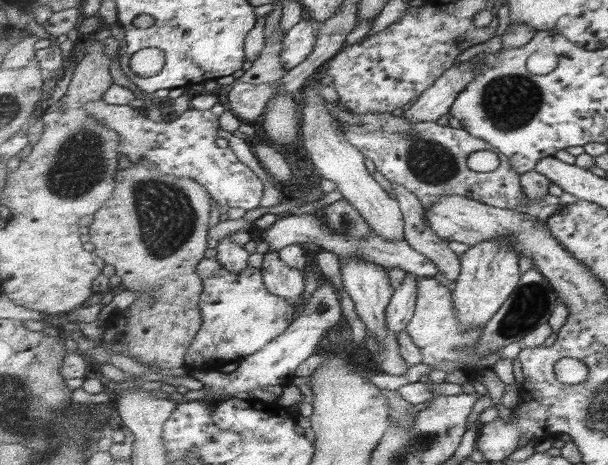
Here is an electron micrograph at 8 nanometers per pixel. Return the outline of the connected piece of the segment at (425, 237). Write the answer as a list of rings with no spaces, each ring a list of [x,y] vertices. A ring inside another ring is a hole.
[[[391,181],[391,187],[404,213],[405,240],[413,249],[432,259],[445,279],[456,281],[462,268],[460,255],[449,247],[449,242],[444,237],[434,232],[427,221],[422,201],[412,191],[396,181]]]

